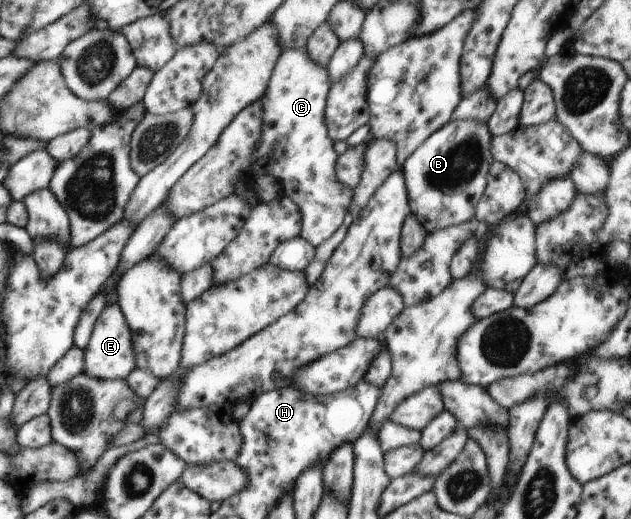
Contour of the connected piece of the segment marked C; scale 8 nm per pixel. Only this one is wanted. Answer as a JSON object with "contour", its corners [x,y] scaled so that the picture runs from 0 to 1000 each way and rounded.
{"contour":[[[485,89],[475,94],[452,94],[439,114],[425,168],[415,189],[418,231],[415,233],[415,260],[407,285],[406,318],[396,331],[414,329],[434,337],[468,389],[479,412],[479,441],[475,455],[498,476],[521,462],[531,445],[544,432],[547,412],[553,401],[559,364],[544,358],[532,343],[532,308],[536,297],[526,279],[513,239],[513,208],[517,189],[526,158],[520,131],[504,125],[488,102]]]}

